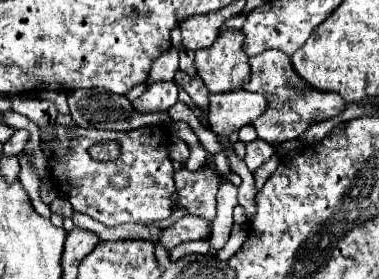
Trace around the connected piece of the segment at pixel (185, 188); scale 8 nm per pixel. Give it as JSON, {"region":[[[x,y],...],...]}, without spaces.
{"region":[[[204,166],[196,172],[192,170],[178,170],[174,174],[178,200],[176,206],[186,210],[186,214],[200,216],[208,220],[210,224],[210,236],[212,236],[212,222],[216,218],[216,192],[224,180],[228,180],[228,174],[216,172],[216,168]]]}

